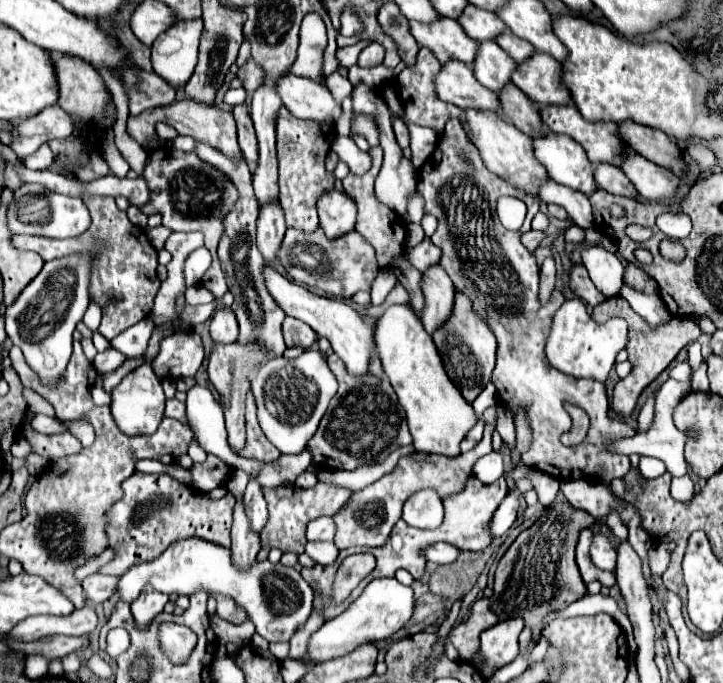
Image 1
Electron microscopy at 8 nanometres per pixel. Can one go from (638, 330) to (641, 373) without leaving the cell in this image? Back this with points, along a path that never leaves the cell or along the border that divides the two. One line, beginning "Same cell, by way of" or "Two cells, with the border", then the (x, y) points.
Same cell, by way of (644, 352)

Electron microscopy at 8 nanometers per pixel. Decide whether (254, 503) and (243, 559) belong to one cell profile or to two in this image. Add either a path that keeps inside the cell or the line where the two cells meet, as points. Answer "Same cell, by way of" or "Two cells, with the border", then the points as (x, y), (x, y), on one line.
Two cells, with the border (243, 499), (245, 513), (248, 517), (248, 520), (250, 520), (252, 532), (260, 533)

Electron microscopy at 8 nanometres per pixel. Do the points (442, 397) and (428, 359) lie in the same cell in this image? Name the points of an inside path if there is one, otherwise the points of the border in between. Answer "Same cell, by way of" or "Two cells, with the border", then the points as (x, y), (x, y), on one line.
Same cell, by way of (422, 379)

